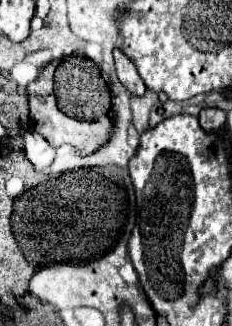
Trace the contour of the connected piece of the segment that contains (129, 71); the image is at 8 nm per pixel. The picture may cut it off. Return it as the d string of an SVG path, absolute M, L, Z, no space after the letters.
M119 48L113 50L113 56L115 56L117 78L121 80L121 84L123 84L131 94L135 94L135 96L145 94L147 86L145 86L145 82L141 80L141 76L139 76L135 64L133 64L133 62L131 62L131 60L129 60L129 58L119 50Z

